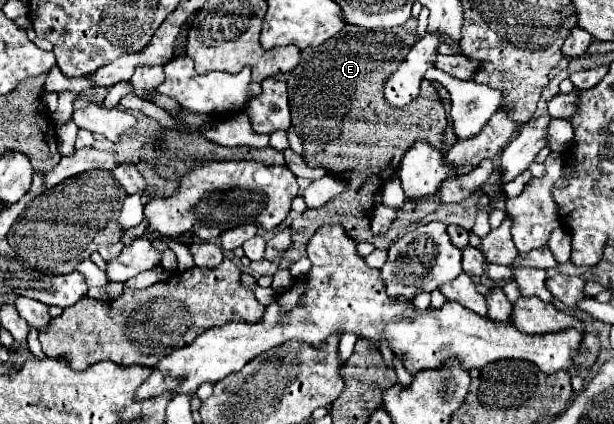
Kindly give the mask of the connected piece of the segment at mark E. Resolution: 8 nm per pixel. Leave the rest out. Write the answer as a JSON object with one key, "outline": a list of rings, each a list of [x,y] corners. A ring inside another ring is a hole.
{"outline":[[[409,18],[403,26],[389,30],[347,24],[339,36],[333,36],[317,48],[305,48],[301,52],[301,62],[289,74],[287,86],[293,118],[291,124],[303,142],[303,160],[307,166],[321,166],[327,172],[341,176],[345,190],[319,210],[305,210],[293,220],[293,244],[283,252],[283,268],[303,258],[307,240],[319,226],[329,222],[343,224],[347,234],[359,242],[371,242],[377,248],[387,250],[391,244],[389,236],[393,238],[393,232],[381,236],[371,232],[375,196],[381,192],[385,182],[397,176],[405,152],[415,142],[425,140],[437,150],[443,148],[443,134],[447,128],[445,108],[429,80],[423,80],[421,94],[409,106],[393,108],[383,96],[385,80],[397,70],[409,48],[419,40],[413,26],[417,26],[417,18]],[[375,152],[393,156],[385,162],[383,158],[375,158]],[[375,168],[379,168],[379,172],[375,172]]]}

